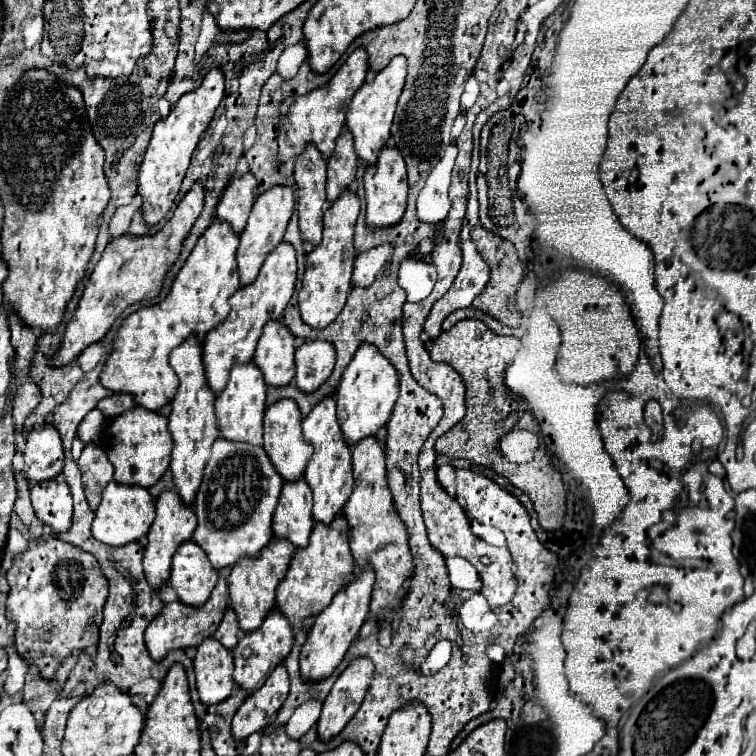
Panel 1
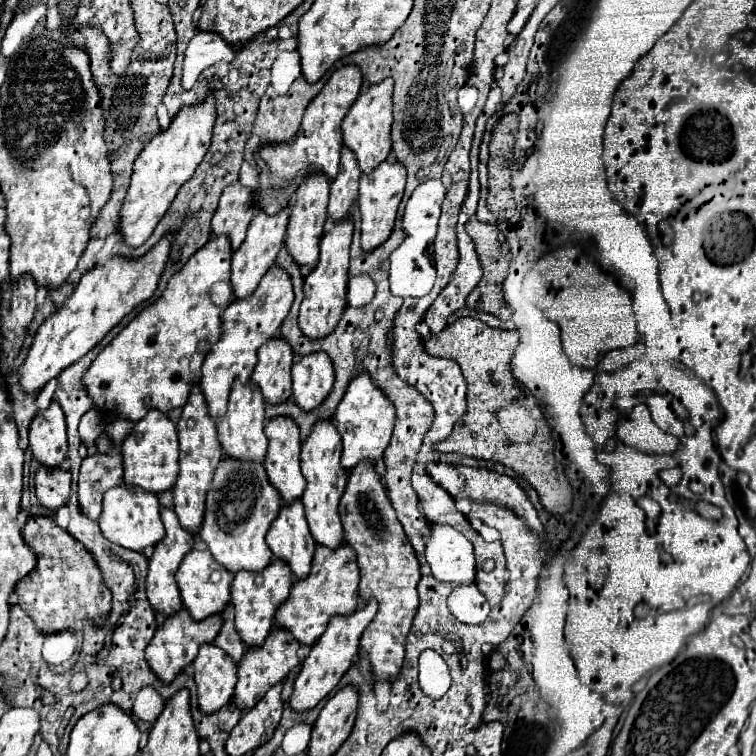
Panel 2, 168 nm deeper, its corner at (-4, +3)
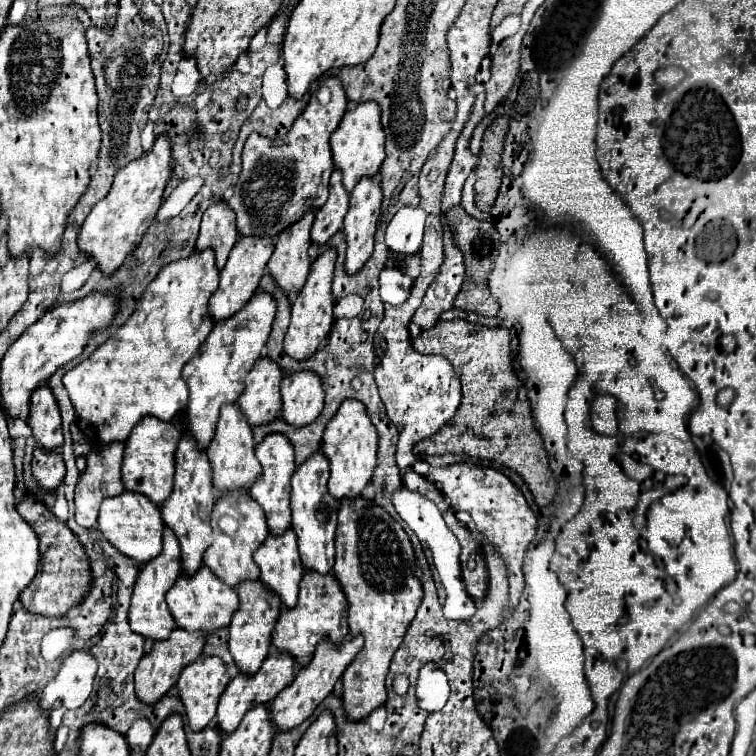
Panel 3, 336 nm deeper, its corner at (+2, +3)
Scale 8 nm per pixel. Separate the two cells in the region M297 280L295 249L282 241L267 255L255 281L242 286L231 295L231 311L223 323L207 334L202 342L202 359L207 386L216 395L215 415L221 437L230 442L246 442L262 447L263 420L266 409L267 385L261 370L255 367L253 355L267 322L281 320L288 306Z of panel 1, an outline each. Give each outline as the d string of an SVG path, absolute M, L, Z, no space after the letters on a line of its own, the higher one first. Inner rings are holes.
M282 241L275 250L267 255L261 271L255 281L242 286L231 295L231 311L223 323L207 334L202 342L202 359L207 379L207 386L215 395L219 395L227 385L231 368L236 363L251 362L257 342L262 336L267 322L281 320L285 307L288 306L297 280L297 263L295 249L291 244Z
M253 361L234 364L227 385L219 395L216 395L214 405L217 427L222 438L230 442L246 442L256 447L263 446L266 390L267 385L263 381L263 374L255 367Z

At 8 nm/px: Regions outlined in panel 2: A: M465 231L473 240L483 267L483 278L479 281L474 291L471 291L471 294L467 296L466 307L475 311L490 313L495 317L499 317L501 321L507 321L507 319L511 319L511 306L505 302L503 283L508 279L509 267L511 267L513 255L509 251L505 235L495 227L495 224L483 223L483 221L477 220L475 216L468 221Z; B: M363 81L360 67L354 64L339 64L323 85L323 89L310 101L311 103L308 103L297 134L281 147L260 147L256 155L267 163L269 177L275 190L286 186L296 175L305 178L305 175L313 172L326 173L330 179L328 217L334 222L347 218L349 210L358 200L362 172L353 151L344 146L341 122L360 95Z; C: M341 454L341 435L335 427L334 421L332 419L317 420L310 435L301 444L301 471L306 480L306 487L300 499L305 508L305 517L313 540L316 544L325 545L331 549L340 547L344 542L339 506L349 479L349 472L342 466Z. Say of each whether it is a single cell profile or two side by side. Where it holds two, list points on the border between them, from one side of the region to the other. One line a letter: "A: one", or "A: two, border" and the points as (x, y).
A: one
B: two, border (343, 145), (339, 153), (337, 172), (330, 180)
C: one

